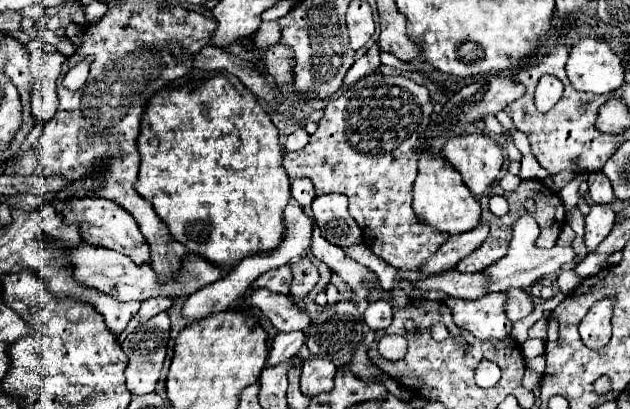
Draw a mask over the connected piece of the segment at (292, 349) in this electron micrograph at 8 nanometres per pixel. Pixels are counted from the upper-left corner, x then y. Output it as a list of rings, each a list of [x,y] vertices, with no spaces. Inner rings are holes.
[[[303,331],[279,333],[271,343],[271,353],[269,353],[267,365],[277,365],[277,363],[297,355],[303,343],[305,343],[305,333]]]

